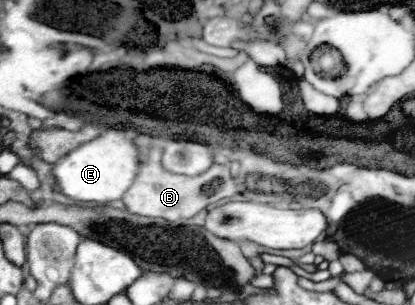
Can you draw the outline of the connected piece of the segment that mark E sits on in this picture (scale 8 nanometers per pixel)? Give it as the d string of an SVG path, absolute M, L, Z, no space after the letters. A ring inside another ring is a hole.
M108 130L96 140L76 148L52 166L52 188L76 202L108 204L120 200L124 196L124 190L128 190L128 186L132 184L132 178L136 178L138 150L132 140L134 130Z

